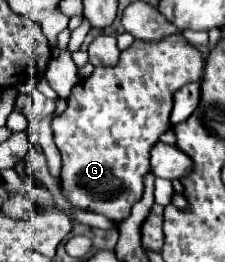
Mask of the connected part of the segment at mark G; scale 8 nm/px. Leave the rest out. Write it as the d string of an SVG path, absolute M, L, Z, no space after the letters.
M184 37L138 43L122 51L118 65L98 67L68 97L68 107L52 123L54 143L62 155L60 189L76 209L96 211L120 225L144 193L150 149L170 127L172 95L202 77L204 61Z

